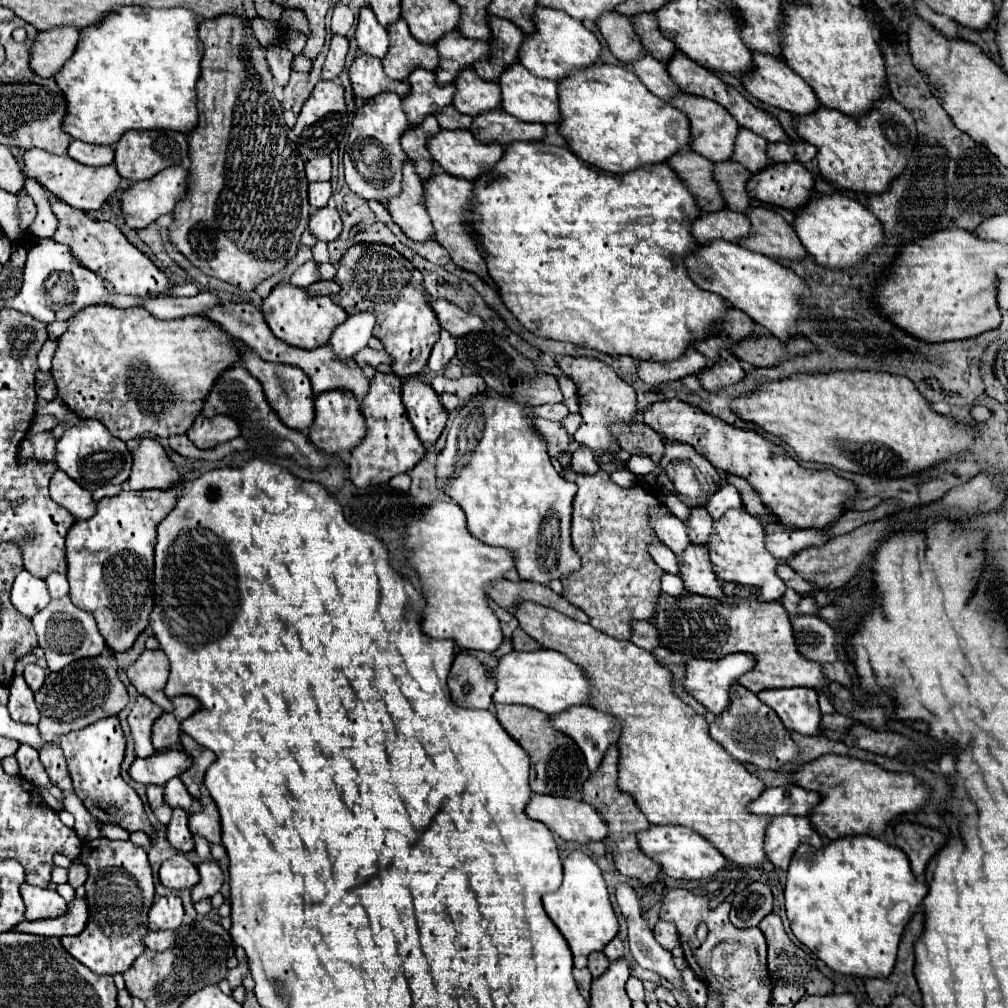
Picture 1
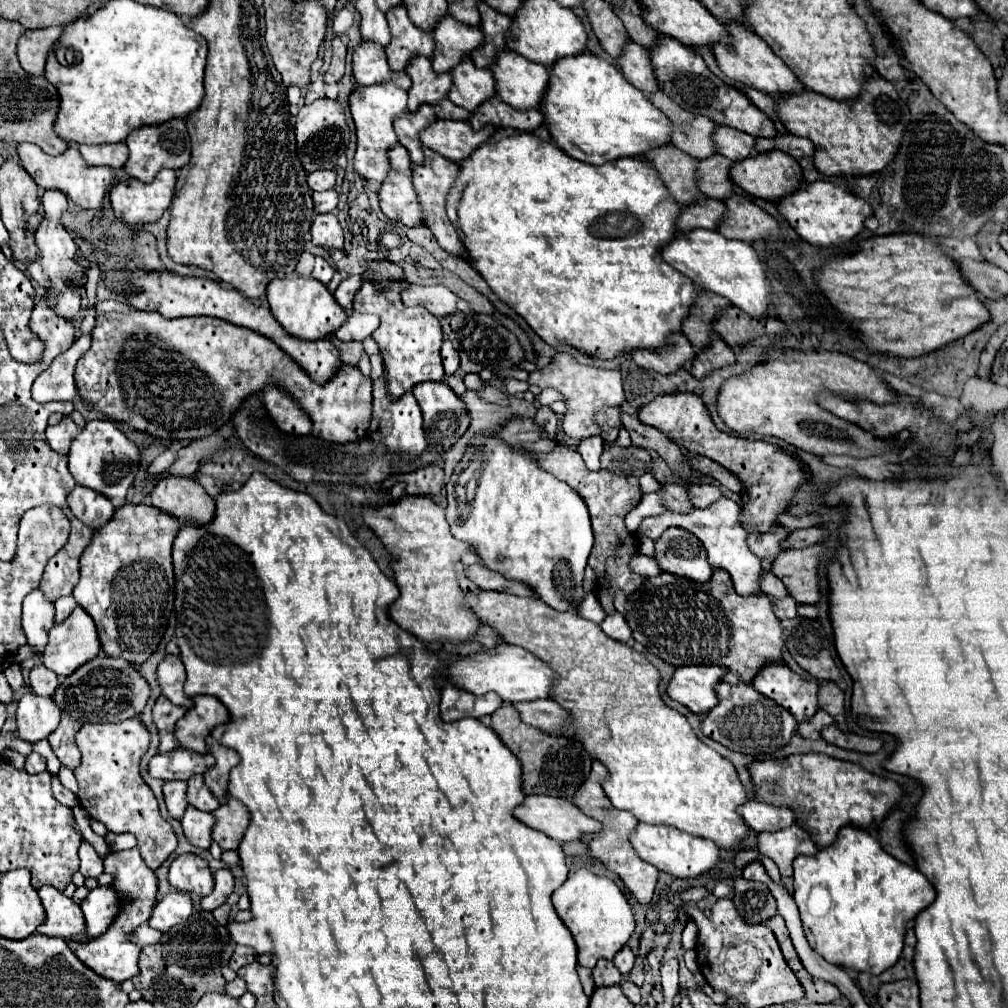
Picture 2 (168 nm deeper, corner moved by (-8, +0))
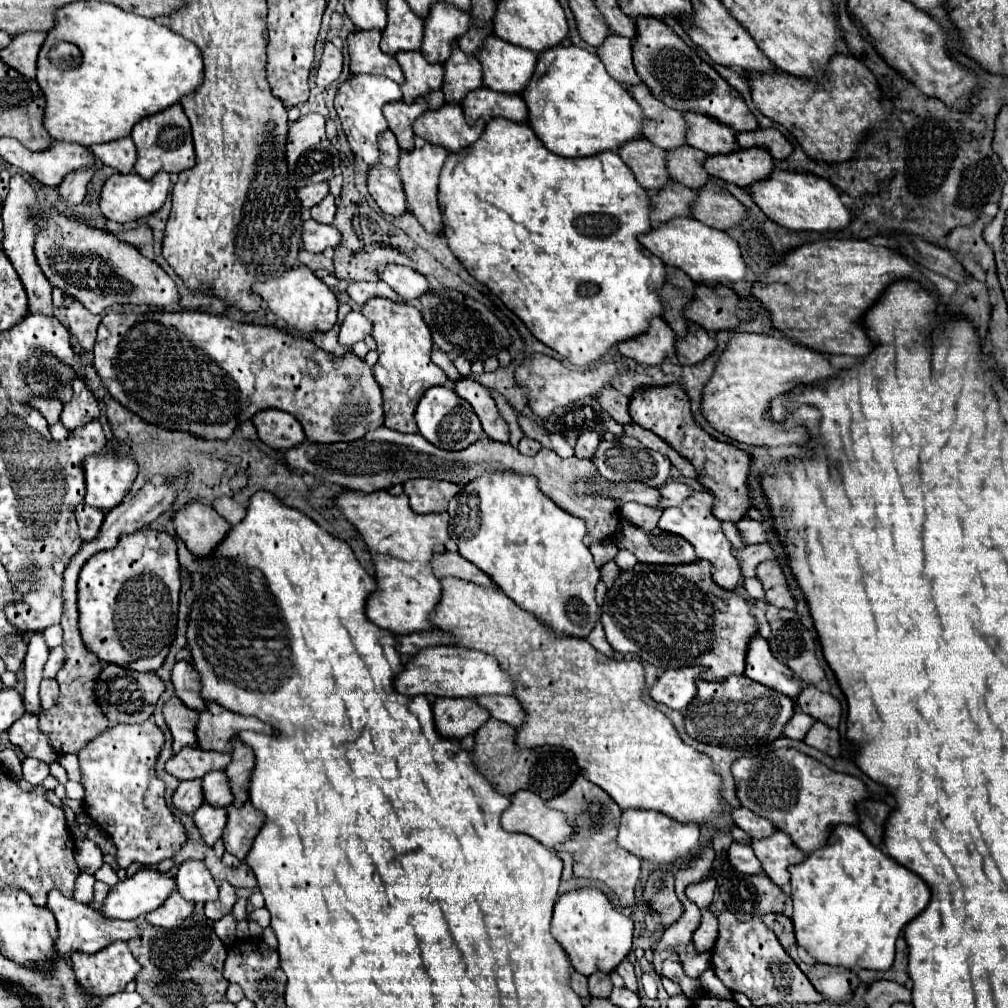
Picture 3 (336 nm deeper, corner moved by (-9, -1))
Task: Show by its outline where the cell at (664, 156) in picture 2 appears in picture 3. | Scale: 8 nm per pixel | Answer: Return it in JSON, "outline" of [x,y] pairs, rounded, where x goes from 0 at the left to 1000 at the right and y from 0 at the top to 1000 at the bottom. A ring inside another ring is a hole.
{"outline":[[[641,137],[615,145],[613,153],[627,167],[635,185],[641,187],[643,190],[651,192],[655,187],[659,187],[663,181],[667,181],[667,177],[663,173],[663,165],[661,165],[663,151],[649,145]]]}

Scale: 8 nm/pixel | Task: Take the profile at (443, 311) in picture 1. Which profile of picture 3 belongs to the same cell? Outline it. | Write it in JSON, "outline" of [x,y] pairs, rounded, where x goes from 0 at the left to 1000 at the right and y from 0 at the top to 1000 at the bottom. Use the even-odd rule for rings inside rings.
{"outline":[[[383,264],[377,270],[377,278],[381,278],[403,300],[413,300],[427,290],[427,280],[417,270],[403,264]]]}

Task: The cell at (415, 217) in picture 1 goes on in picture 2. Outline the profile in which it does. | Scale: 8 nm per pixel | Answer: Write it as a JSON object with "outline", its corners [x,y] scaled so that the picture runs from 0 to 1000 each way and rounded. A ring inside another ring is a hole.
{"outline":[[[396,142],[390,144],[386,148],[386,162],[388,170],[374,191],[378,209],[388,219],[412,225],[420,221],[420,209],[408,184],[408,158],[404,148],[400,148],[400,144]]]}

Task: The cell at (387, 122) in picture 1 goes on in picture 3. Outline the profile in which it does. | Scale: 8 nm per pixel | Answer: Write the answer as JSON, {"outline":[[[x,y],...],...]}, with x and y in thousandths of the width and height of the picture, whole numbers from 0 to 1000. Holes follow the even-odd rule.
{"outline":[[[349,75],[335,87],[335,93],[331,99],[335,117],[339,121],[339,127],[343,131],[349,151],[355,153],[365,165],[371,165],[375,161],[375,157],[377,157],[375,135],[381,129],[385,129],[385,121],[379,113],[379,107],[381,107],[381,103],[395,101],[395,99],[399,99],[399,89],[393,81],[389,81],[383,75]]]}

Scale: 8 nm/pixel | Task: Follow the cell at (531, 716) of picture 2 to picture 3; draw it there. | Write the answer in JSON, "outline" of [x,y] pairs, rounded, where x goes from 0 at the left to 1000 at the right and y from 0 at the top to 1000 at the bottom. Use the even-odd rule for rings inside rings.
{"outline":[[[474,690],[472,694],[476,694],[476,698],[480,702],[484,702],[492,714],[498,714],[508,720],[520,718],[522,706],[514,692],[510,692],[510,690]]]}

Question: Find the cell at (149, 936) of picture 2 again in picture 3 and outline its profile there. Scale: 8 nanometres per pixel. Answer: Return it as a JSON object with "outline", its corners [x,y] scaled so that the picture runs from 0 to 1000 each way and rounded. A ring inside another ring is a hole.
{"outline":[[[50,883],[48,887],[48,897],[46,901],[56,909],[58,915],[58,931],[56,931],[56,942],[63,948],[69,948],[69,944],[77,942],[77,944],[85,944],[85,946],[95,946],[97,942],[105,940],[107,937],[115,935],[115,933],[131,933],[139,929],[139,917],[135,913],[131,915],[123,915],[123,913],[107,913],[101,907],[97,907],[95,903],[91,903],[85,897],[75,895],[73,891],[65,891],[63,887],[60,887],[58,883]]]}

